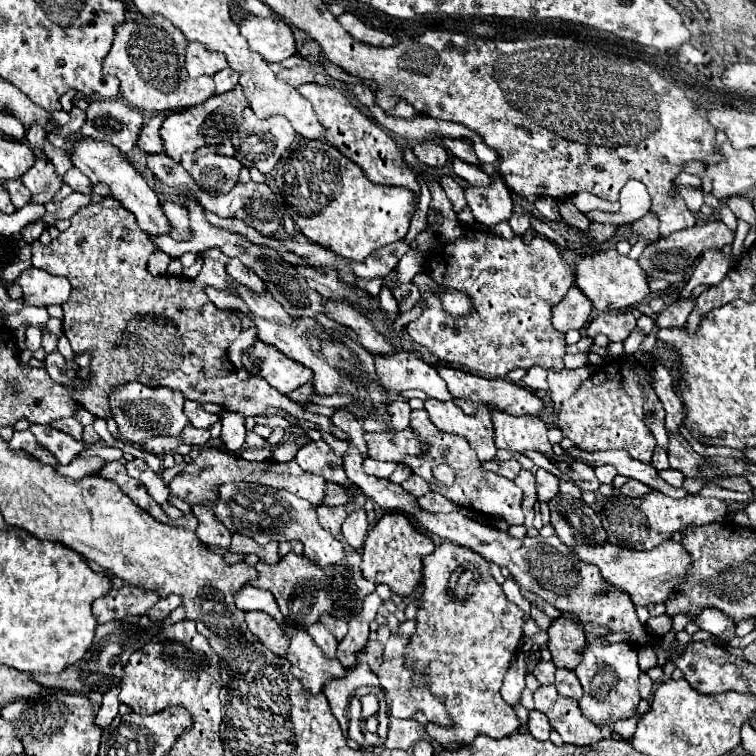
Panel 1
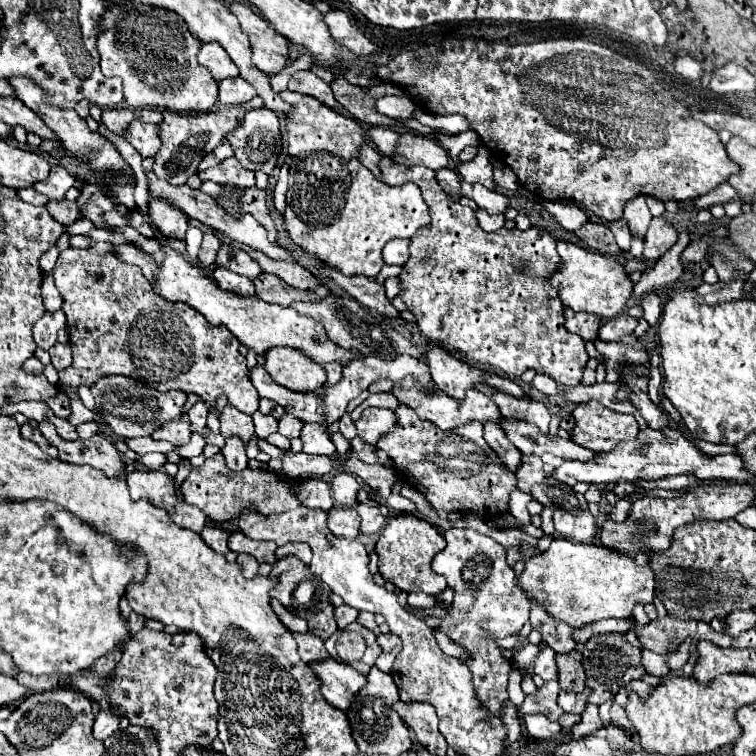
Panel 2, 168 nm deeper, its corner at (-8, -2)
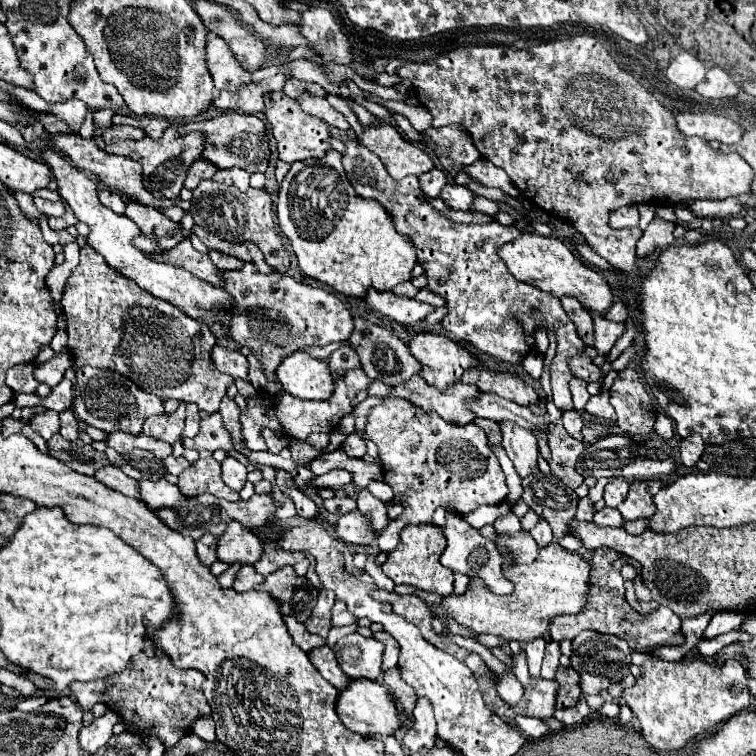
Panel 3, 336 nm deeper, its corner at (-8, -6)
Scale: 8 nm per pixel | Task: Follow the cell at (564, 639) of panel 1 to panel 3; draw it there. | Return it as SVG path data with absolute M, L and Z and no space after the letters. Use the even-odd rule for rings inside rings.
M559 666L557 678L559 690L557 690L557 708L567 708L577 704L581 696L581 678L571 666Z

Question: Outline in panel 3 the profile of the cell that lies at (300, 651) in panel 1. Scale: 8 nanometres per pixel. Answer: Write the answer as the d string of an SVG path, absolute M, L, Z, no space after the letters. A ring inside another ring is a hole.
M353 678L347 688L339 690L337 716L349 730L361 736L387 736L399 728L399 714L393 704L391 694L387 692L387 686L369 682L365 678Z

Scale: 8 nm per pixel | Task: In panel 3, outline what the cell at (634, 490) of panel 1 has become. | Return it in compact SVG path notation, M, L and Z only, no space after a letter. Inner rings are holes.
M611 480L607 486L605 486L605 502L607 506L615 508L621 504L621 500L627 498L627 490L629 490L629 482L621 482L621 480Z

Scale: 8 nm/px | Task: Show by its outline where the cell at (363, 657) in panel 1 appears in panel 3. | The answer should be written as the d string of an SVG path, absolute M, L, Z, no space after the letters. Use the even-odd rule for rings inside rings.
M377 632L375 638L385 644L381 670L385 672L385 670L389 670L389 668L395 668L395 666L397 666L397 658L399 658L399 644L397 644L397 640L395 640L393 636L389 636L387 632Z

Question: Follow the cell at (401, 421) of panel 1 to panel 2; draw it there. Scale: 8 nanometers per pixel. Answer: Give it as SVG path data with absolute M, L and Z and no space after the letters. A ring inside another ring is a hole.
M365 408L361 418L355 422L357 436L369 446L375 446L379 436L389 432L393 426L395 426L395 414L393 410L385 408Z

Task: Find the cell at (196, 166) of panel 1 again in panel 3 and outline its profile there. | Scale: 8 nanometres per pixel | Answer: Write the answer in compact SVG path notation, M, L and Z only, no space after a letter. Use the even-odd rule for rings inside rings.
M223 168L223 170L217 170L213 180L215 182L223 182L223 184L233 184L241 192L249 190L249 172L241 170L241 168Z

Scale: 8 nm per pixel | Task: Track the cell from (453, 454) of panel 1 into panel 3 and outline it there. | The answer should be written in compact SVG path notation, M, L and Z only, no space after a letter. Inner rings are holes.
M385 398L379 406L375 406L369 416L367 416L367 426L365 434L369 440L373 440L379 448L379 458L383 464L383 474L385 482L393 488L397 496L403 496L403 514L395 520L389 522L385 530L379 534L379 548L381 552L391 552L399 544L399 532L409 526L409 524L431 524L433 514L439 506L455 510L457 514L467 514L473 512L475 508L487 504L487 506L497 506L505 500L507 496L507 484L505 484L505 474L501 470L501 464L493 450L487 444L485 432L477 426L467 424L467 426L453 426L445 422L441 416L433 412L421 412L413 404L397 398Z

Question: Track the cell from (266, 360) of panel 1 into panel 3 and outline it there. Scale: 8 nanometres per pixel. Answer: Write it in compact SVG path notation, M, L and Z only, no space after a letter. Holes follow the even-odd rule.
M305 352L289 354L277 368L277 378L283 390L297 398L327 400L333 394L333 378L325 362L311 358Z

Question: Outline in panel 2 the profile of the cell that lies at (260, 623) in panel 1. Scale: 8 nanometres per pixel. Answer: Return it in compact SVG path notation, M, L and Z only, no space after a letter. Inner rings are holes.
M307 632L307 634L301 634L297 638L297 646L299 646L299 656L303 662L307 664L313 664L313 662L321 662L325 658L329 658L323 642L319 636Z

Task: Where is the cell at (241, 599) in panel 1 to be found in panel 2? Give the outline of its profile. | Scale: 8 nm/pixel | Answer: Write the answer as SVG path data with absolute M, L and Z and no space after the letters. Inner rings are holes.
M271 600L271 606L275 610L275 614L279 616L279 620L291 630L291 632L299 632L299 634L305 634L307 632L307 620L305 618L299 618L295 614L291 614L287 608L283 608L283 604L279 600Z

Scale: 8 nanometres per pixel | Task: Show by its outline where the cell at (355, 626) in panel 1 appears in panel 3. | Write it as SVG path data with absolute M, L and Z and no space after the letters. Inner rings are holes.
M353 634L349 636L349 640L345 642L355 642L361 648L361 658L357 664L345 664L339 662L339 666L343 668L343 672L349 678L367 678L367 680L377 680L379 678L379 668L381 668L381 654L383 654L383 646L379 640L375 638L367 638L361 634Z

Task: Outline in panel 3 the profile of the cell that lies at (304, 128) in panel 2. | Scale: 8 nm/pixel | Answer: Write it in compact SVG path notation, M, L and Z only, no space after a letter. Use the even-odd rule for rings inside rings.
M273 92L271 96L273 96L273 106L265 110L265 116L273 128L273 136L277 138L279 158L289 164L297 160L307 160L307 158L323 158L325 150L329 148L331 128L321 118L305 114L301 106L293 98L289 98L285 92Z

